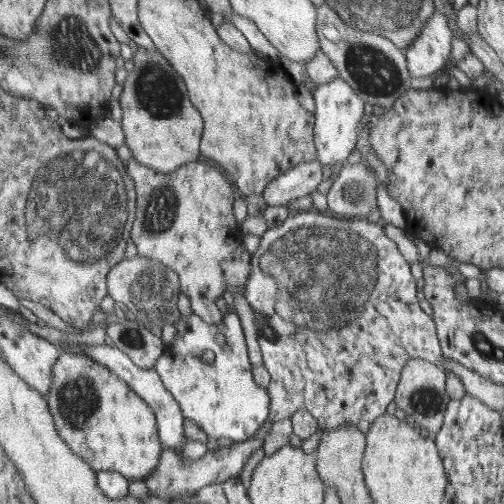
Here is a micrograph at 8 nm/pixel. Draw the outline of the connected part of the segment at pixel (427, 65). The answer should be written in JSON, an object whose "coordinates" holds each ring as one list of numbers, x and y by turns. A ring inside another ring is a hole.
{"coordinates":[[436,12,428,18,419,37,404,51,412,78,435,76,447,67,454,37,448,16]]}

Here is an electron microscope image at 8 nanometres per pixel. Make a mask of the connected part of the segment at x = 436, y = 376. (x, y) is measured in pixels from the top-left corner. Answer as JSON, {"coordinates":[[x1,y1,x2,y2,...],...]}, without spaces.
{"coordinates":[[422,358,408,359,402,372,402,380,399,381,398,392,395,394,395,402,397,408,412,416,419,428,429,433,437,433,443,425,446,406,450,402,446,389,446,374,438,368,438,364]]}

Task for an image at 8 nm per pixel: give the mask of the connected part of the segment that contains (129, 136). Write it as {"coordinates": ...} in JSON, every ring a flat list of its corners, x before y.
{"coordinates":[[139,48,128,62,134,64,134,68,128,72,122,87,120,105,124,114,121,125,125,145,132,151,134,160,145,161,154,170,168,174,175,172,180,166,188,165,188,162,202,159,199,146,203,138,203,118,191,103,190,92,179,72,158,50,148,53]]}

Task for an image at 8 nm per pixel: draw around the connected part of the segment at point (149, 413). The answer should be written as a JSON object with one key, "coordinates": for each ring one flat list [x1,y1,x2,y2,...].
{"coordinates":[[65,348,52,368,52,388,45,397,67,446,96,471,116,472,132,483,144,481,159,466,164,447,160,443,155,411,122,378,100,362]]}

